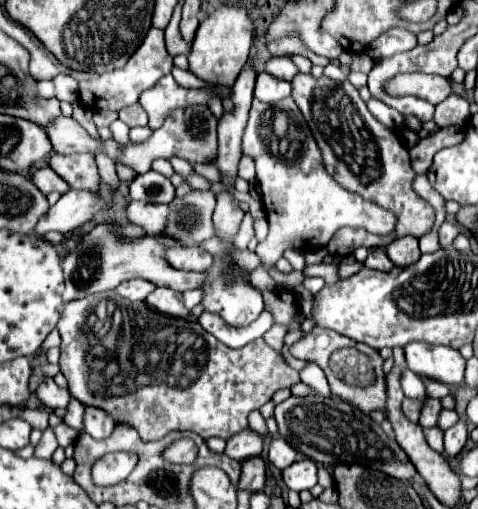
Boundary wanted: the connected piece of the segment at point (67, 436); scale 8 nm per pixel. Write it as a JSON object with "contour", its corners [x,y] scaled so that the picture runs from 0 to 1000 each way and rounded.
{"contour":[[[123,831],[119,839],[115,839],[115,855],[119,855],[119,866],[123,866],[123,874],[128,878],[140,878],[140,874],[149,874],[157,862],[161,862],[161,847],[157,843],[149,843],[144,835],[136,835],[136,831]]]}

